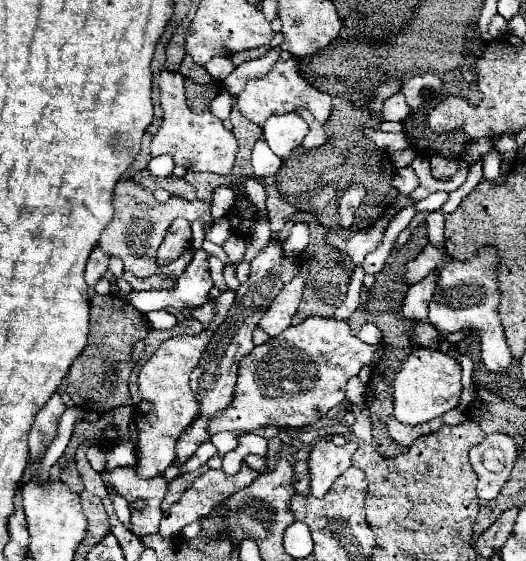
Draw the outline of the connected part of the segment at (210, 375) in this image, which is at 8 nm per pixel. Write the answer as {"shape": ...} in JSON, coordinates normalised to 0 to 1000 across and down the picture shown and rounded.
{"shape":[[[515,426],[489,451],[489,458],[477,465],[477,494],[473,494],[473,501],[454,512],[447,540],[435,551],[435,561],[432,561],[428,576],[405,594],[405,608],[397,611],[397,619],[386,629],[378,651],[363,665],[363,693],[367,693],[367,701],[371,701],[378,722],[382,722],[382,743],[367,754],[367,761],[359,761],[352,768],[352,775],[340,779],[344,783],[344,786],[337,786],[337,818],[340,822],[356,822],[386,786],[397,786],[397,775],[390,768],[397,743],[405,743],[409,736],[420,736],[439,718],[443,690],[447,690],[447,679],[451,679],[451,651],[454,651],[458,636],[470,633],[485,619],[481,604],[477,604],[477,594],[489,583],[489,576],[500,565],[500,558],[508,554],[511,540],[538,515],[538,501],[534,501],[538,472],[534,472],[534,465],[538,465],[534,430]]]}

